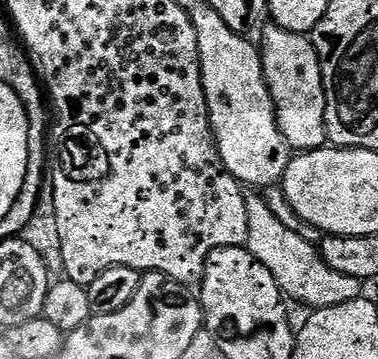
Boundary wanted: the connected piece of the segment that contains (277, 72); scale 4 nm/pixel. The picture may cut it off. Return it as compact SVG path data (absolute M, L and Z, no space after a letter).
M266 26L259 38L261 64L267 89L277 110L277 127L298 152L315 151L327 143L325 134L325 86L321 76L321 62L309 35L291 33L282 27Z

